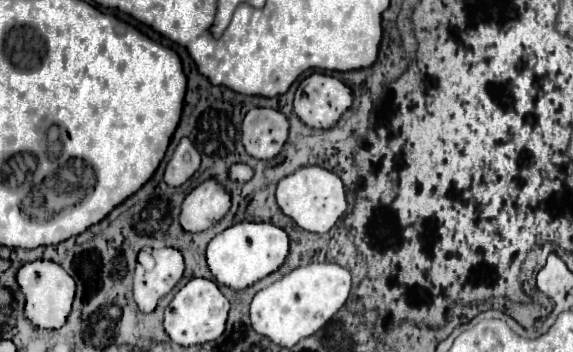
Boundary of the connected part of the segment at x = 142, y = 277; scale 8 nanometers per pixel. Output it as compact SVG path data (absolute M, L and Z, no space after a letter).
M146 248L138 254L138 264L134 274L134 300L142 312L152 312L158 300L182 278L184 260L174 248Z

